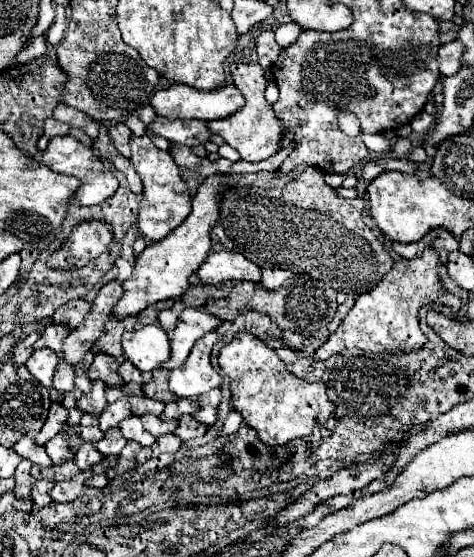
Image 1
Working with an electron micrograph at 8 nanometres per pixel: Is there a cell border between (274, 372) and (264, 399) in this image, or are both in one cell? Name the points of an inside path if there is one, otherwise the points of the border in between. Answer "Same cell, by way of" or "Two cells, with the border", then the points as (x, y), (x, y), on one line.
Same cell, by way of (270, 385)

